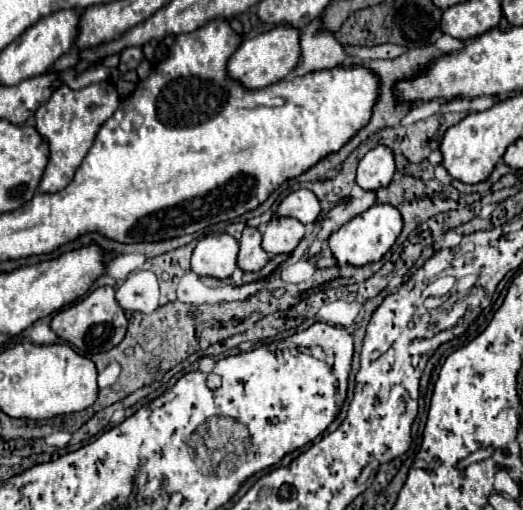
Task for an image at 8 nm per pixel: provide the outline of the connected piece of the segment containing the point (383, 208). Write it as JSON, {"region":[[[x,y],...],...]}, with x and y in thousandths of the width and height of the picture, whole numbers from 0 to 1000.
{"region":[[[711,402],[692,422],[677,425],[662,441],[654,441],[646,453],[639,453],[627,469],[627,480],[635,488],[635,500],[646,516],[669,516],[669,520],[700,520],[711,512],[727,512],[746,484],[753,480],[757,465],[769,453],[769,425],[750,402]]]}

